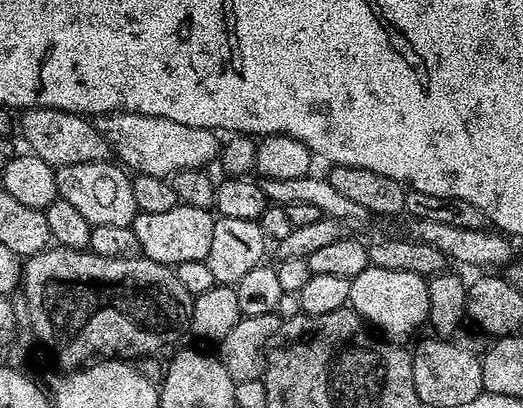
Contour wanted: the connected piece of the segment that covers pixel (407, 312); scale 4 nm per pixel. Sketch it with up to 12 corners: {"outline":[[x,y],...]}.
{"outline":[[368,265],[348,306],[393,339],[428,322],[428,283]]}

